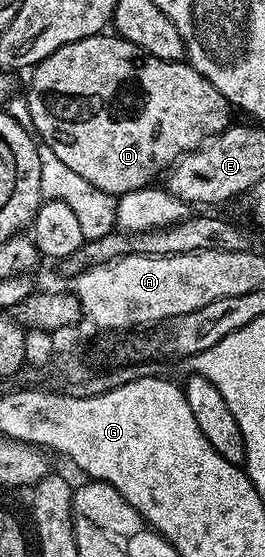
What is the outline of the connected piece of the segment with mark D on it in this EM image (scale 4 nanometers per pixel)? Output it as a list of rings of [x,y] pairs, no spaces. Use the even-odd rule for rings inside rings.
[[[116,33],[72,41],[40,61],[29,75],[30,88],[24,92],[24,98],[37,138],[52,149],[68,169],[80,173],[80,177],[96,185],[96,189],[115,197],[153,184],[153,179],[173,167],[181,156],[201,147],[232,123],[232,108],[220,89],[196,73],[189,62],[173,63],[152,57],[152,53],[140,50]]]

